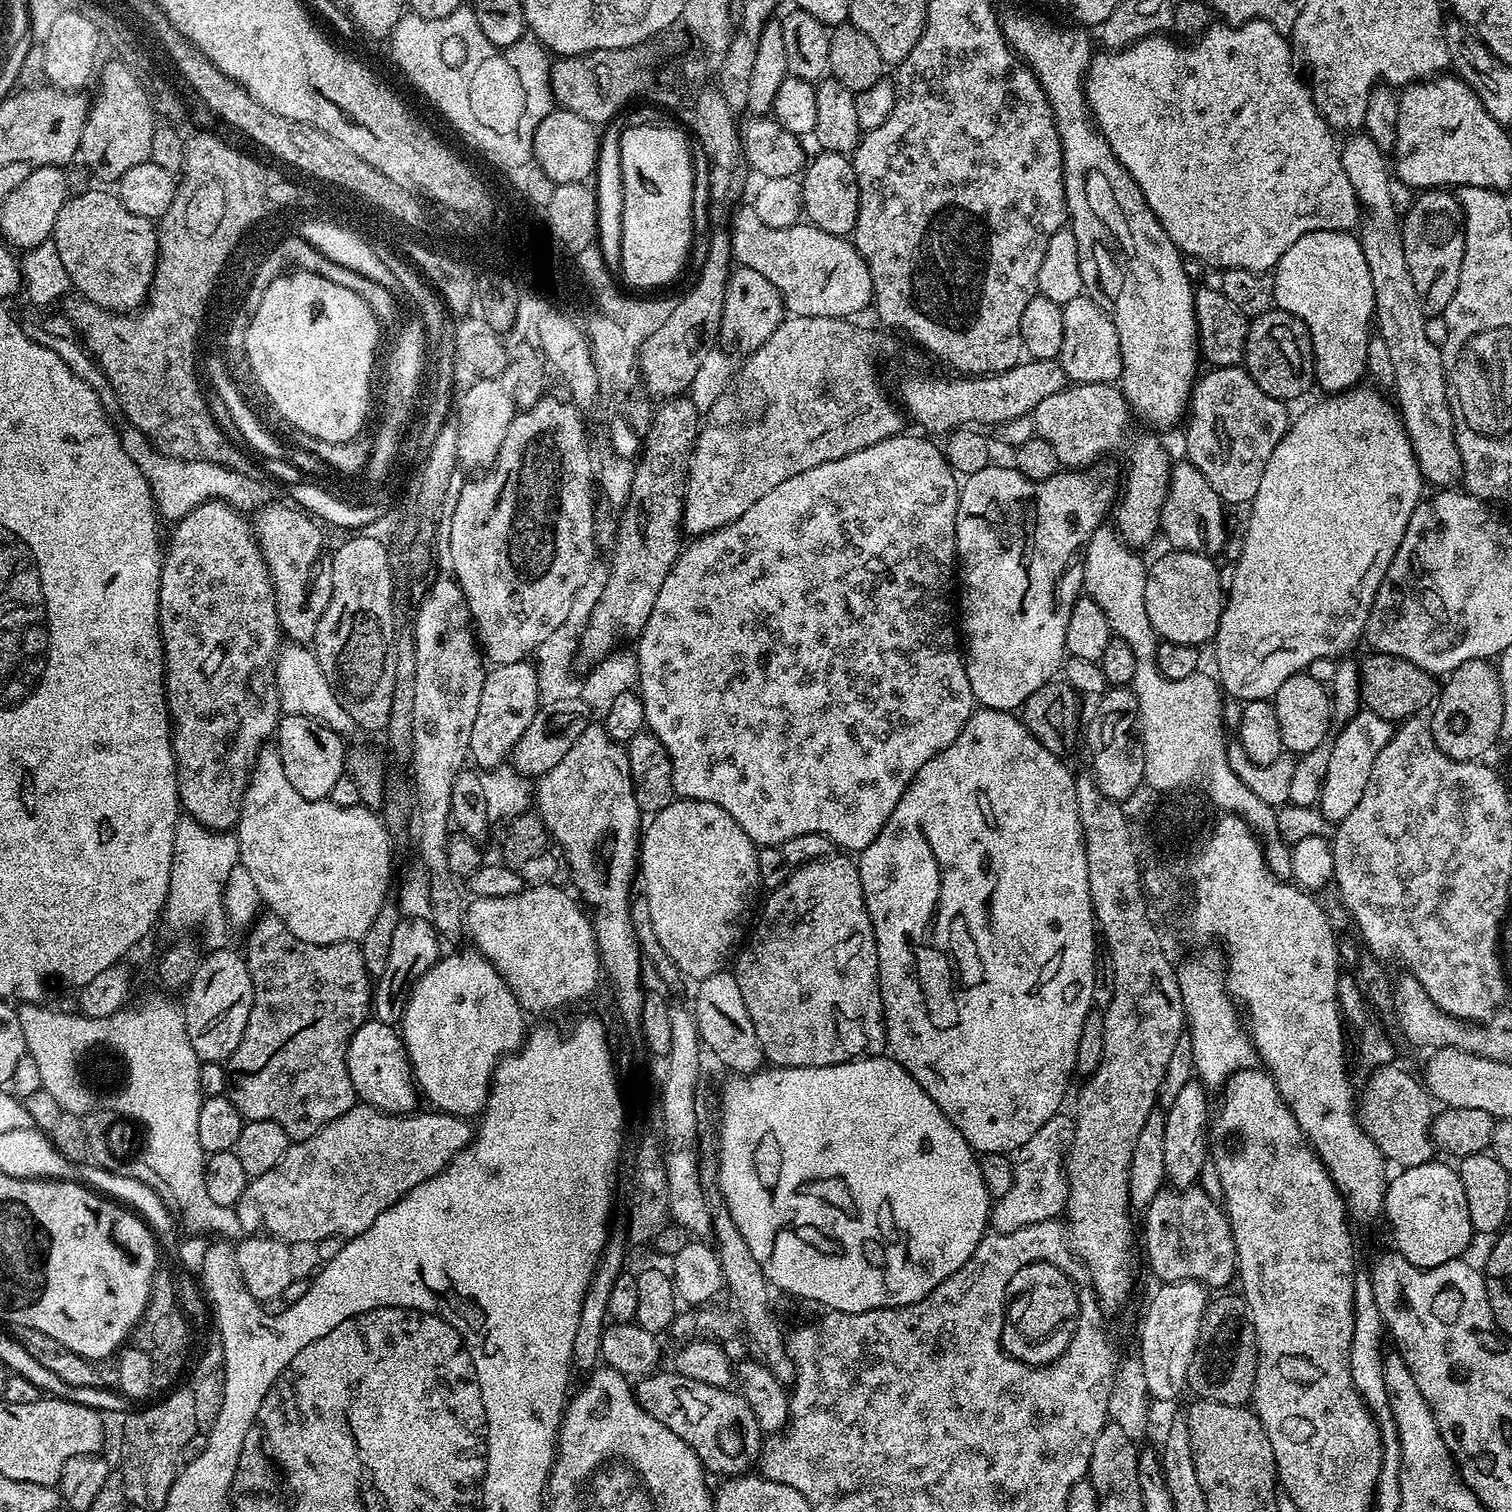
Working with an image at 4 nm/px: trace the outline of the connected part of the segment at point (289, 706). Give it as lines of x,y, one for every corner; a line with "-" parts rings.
291,642
281,647
276,657
276,689
281,713
289,716
309,716
345,738
357,735
358,729
354,718
350,718
350,714
346,714
346,710
341,706
340,697
330,686
326,674
322,674
322,666
311,647

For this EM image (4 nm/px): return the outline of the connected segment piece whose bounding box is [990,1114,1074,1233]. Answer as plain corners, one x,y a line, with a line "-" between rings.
1057,1114
1030,1138
1014,1154
1016,1180
1000,1200
995,1201
990,1213
993,1233
1022,1230
1022,1226
1034,1226
1038,1222
1057,1219
1068,1203
1068,1177
1064,1174
1064,1162
1068,1147
1074,1138
1074,1120
1071,1115

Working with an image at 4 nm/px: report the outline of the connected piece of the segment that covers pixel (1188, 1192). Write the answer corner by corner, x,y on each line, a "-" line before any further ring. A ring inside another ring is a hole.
1200,1189
1162,1190
1143,1213
1142,1248
1148,1251
1148,1264
1165,1284
1195,1280
1205,1289
1224,1288
1238,1272
1236,1247
1228,1215

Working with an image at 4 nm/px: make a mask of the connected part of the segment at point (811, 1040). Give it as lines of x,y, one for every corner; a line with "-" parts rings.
829,854
821,860
793,867
792,873
782,882
782,886
771,889
767,893
768,901
760,912
760,921
752,932
752,941
739,949
735,957
734,975
738,982
738,990
742,990
742,1002
746,1002
746,1010
754,1022
754,1030
758,1030
758,1042
762,1042
764,1059
769,1065
778,1068
817,1068
818,1066
834,1066
845,1064
867,1056
878,1056
885,1051
886,1033
884,1030
884,1003
880,997
880,971
878,970
878,950
874,938
874,926
870,922
870,914
866,910
866,902
862,894
862,878
857,861
851,855

